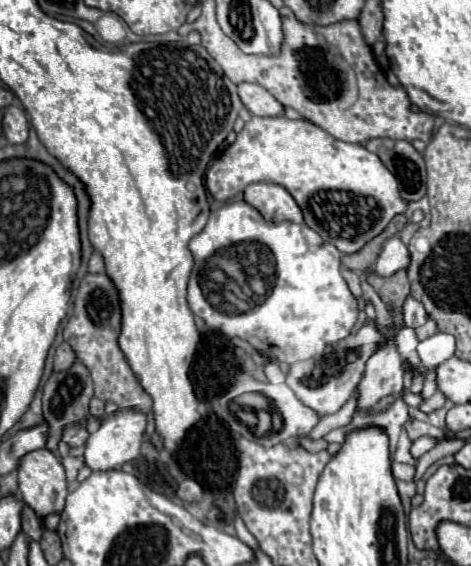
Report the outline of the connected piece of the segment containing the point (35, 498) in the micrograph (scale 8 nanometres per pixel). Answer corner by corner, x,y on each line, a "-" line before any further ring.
47,448
25,454
19,462
19,492
41,518
61,512
69,494
61,460

